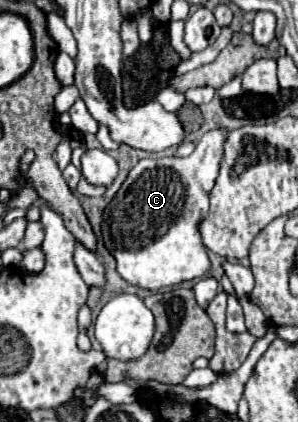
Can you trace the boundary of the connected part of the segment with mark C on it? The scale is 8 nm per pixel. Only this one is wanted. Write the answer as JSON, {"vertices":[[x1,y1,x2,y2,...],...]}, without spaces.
{"vertices":[[227,129,207,131,189,157,141,159,103,211,103,243,115,257,117,273,131,285,159,291,187,279,205,277,209,257,201,243,199,221,209,211,209,191,215,185]]}

